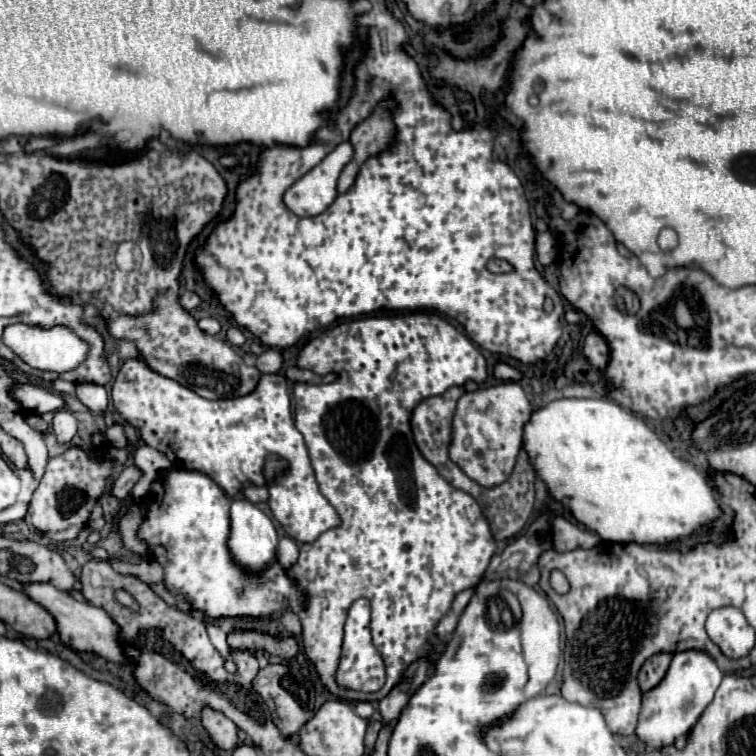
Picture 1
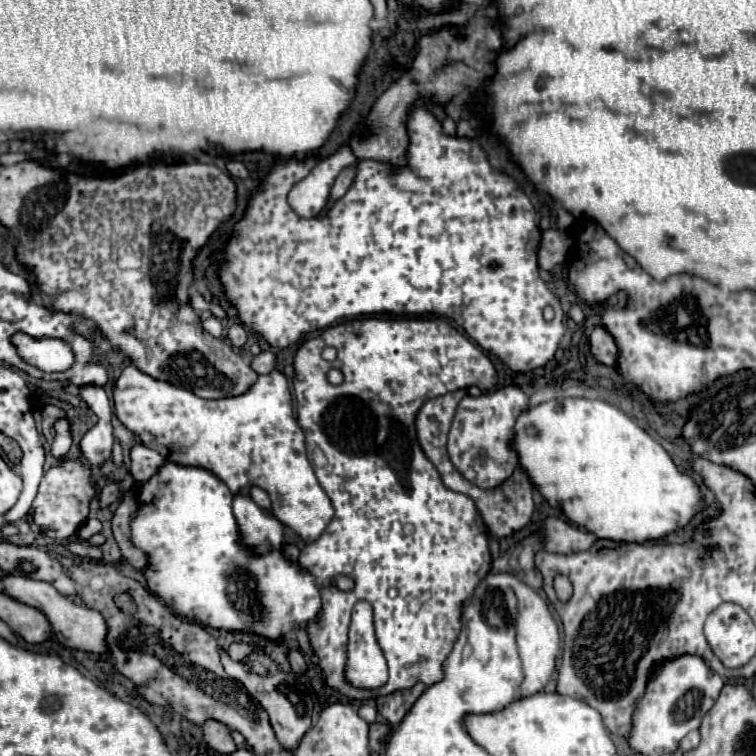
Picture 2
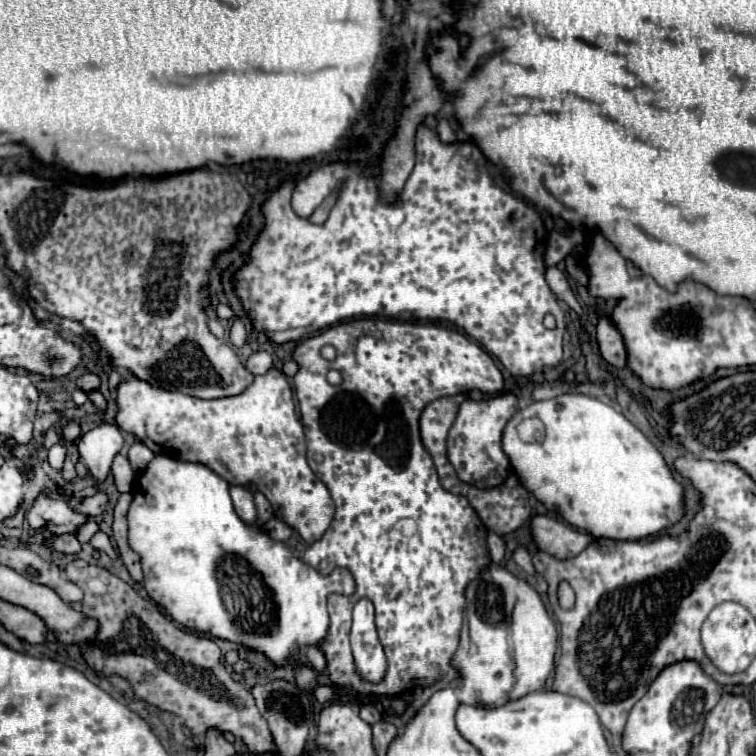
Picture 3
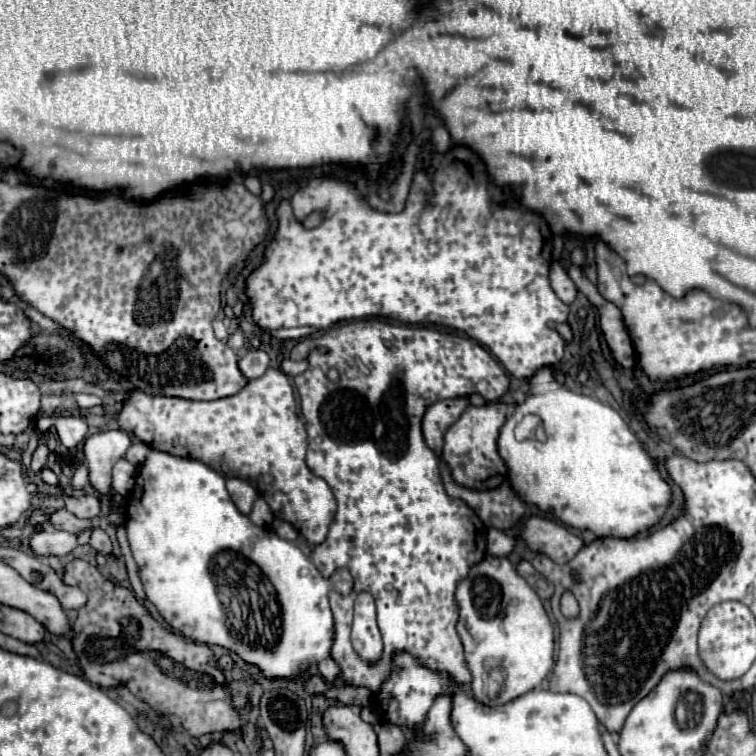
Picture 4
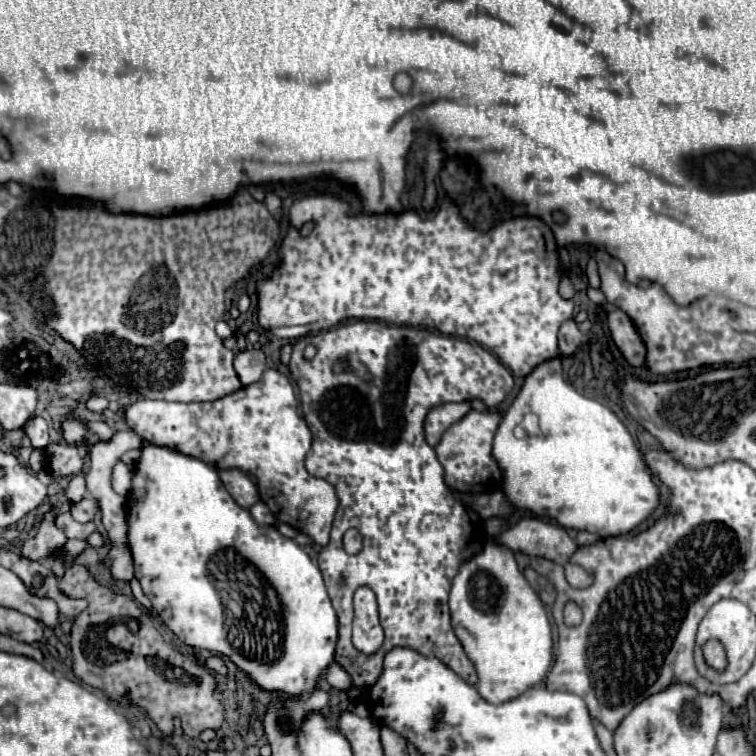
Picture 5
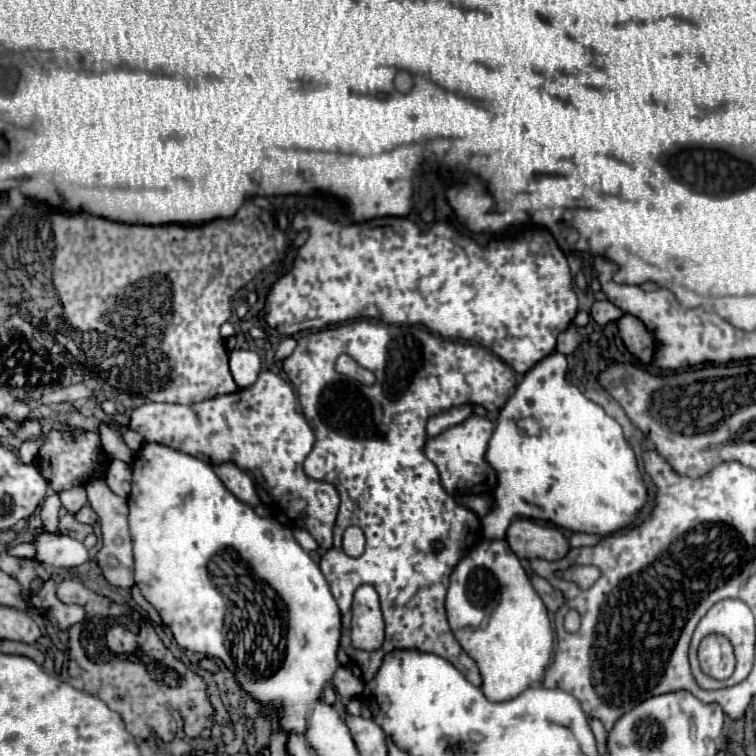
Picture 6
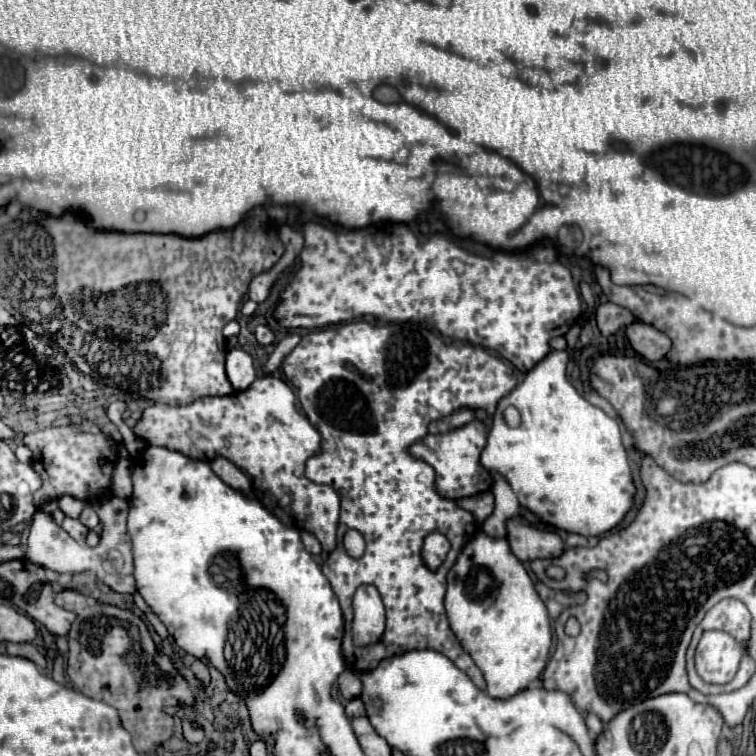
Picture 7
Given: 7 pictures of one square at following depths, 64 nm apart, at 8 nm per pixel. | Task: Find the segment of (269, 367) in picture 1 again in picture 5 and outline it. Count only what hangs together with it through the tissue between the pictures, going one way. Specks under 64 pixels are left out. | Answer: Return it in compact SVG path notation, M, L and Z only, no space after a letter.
M244 350L234 358L234 368L244 386L256 382L266 370L266 356L262 350Z

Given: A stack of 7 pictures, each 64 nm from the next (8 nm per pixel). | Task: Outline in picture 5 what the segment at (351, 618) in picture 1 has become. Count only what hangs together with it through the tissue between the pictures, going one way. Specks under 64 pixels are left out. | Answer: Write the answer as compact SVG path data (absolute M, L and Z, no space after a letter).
M362 586L354 594L354 628L352 644L362 654L374 654L380 650L384 630L378 622L378 604L374 592Z

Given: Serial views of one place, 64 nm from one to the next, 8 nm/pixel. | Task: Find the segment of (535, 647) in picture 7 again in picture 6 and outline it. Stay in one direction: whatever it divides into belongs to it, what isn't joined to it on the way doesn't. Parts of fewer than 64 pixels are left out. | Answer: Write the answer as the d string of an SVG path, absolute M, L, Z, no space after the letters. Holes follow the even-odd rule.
M484 540L454 568L446 596L450 628L468 656L476 660L482 674L480 688L492 702L516 698L534 682L542 680L554 646L543 601L532 588L528 576L524 576L524 580L516 580L516 572L524 572L524 568L516 554L508 548L506 540ZM492 574L506 574L500 588L502 596L492 590Z

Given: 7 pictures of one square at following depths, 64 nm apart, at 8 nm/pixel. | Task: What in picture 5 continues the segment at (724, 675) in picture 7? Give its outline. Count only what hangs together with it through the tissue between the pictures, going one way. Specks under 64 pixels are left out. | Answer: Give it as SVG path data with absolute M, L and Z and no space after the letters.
M708 642L704 646L704 654L706 654L706 660L710 666L714 666L716 670L722 670L724 668L724 648L718 644L718 642Z

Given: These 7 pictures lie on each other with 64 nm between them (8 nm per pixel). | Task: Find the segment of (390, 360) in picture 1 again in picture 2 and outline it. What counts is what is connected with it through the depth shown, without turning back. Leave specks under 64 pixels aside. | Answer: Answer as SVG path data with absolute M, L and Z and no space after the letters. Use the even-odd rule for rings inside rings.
M360 318L330 326L320 336L306 340L296 352L294 368L298 424L306 434L308 458L320 486L336 510L336 516L324 534L316 542L304 546L298 564L300 568L308 568L320 584L332 584L338 574L346 574L354 580L354 588L350 592L342 592L334 584L332 588L324 588L324 620L320 620L320 628L316 628L316 624L306 628L310 646L320 660L318 666L324 672L326 684L352 700L374 700L402 688L412 688L418 680L430 686L444 676L442 662L458 638L462 602L472 596L476 584L490 572L492 556L488 546L490 534L474 500L444 486L438 470L416 442L414 418L420 406L430 398L468 386L484 390L494 388L494 366L478 345L446 320ZM326 346L336 348L338 356L334 362L322 358L322 350ZM330 368L338 368L344 374L344 382L340 386L332 386L326 380L326 372ZM316 448L324 454L326 466L316 466ZM404 524L412 524L412 534L404 534ZM360 600L370 602L374 608L376 640L388 662L390 678L378 690L360 690L344 680L350 612Z

